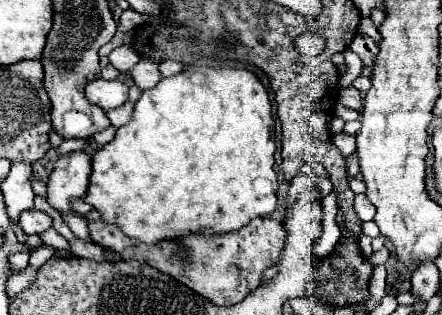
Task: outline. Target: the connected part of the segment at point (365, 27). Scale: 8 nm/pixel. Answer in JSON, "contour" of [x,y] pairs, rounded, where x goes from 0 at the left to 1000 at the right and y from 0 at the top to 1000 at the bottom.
{"contour":[[[819,54],[810,83],[810,98],[839,117],[853,140],[864,127],[853,86],[844,76],[837,54]]]}

